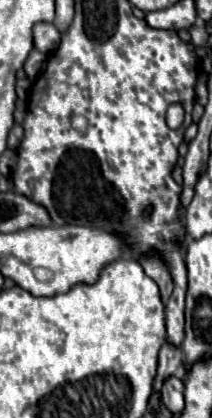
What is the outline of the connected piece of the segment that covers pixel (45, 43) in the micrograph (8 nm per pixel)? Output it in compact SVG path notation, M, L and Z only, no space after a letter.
M48 22L36 24L32 28L32 36L34 36L34 48L42 54L54 52L60 44L60 32L56 30L54 24L48 24Z

